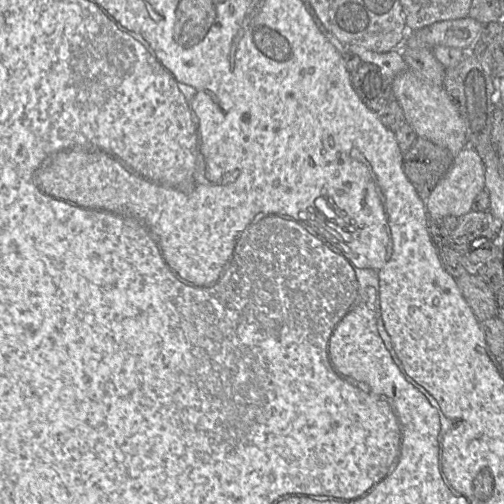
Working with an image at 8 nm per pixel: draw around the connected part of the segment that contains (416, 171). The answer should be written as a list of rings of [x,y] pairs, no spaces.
[[[417,137],[403,154],[404,172],[423,201],[449,170],[454,158],[448,149],[422,137]]]

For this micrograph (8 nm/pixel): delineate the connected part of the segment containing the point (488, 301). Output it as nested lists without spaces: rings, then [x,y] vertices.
[[[475,273],[456,279],[459,289],[479,322],[497,317],[496,294]]]

